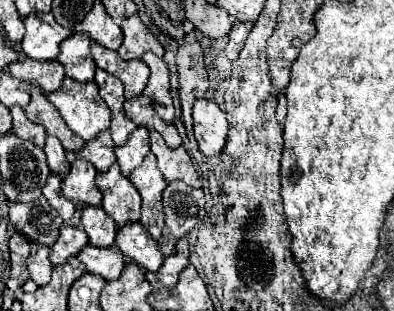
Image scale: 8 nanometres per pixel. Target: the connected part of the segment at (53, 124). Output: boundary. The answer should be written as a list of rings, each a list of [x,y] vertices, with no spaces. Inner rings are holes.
[[[32,84],[32,100],[30,100],[30,104],[26,106],[24,112],[26,112],[28,120],[32,120],[34,124],[42,124],[48,134],[56,136],[62,142],[64,150],[78,152],[84,146],[84,142],[80,138],[76,138],[72,134],[72,130],[66,126],[66,122],[62,120],[60,112],[56,110],[56,106],[48,102],[48,98],[40,90],[40,86]]]

